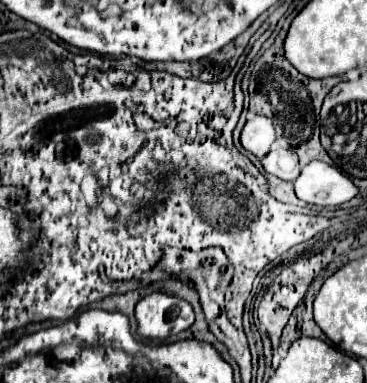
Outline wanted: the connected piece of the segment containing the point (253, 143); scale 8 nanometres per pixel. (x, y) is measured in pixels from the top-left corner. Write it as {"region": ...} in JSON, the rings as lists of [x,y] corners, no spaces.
{"region":[[[262,115],[248,119],[240,133],[240,145],[252,155],[256,155],[258,159],[262,159],[270,151],[270,145],[274,143],[274,139],[276,139],[274,125],[268,117],[262,117]]]}

